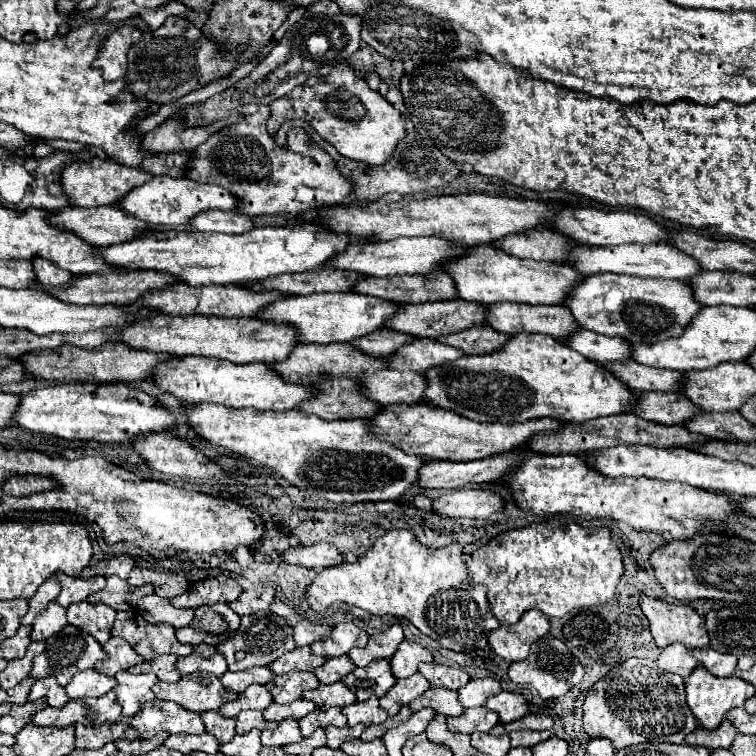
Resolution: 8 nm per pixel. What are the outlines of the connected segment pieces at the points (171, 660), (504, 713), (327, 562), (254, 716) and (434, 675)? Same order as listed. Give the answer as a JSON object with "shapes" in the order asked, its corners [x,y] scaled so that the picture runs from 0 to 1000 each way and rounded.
{"shapes":[[[[209,868],[206,873],[190,876],[190,878],[185,878],[185,881],[172,884],[172,886],[180,889],[180,892],[198,886],[198,889],[204,889],[204,892],[206,892],[212,899],[217,899],[217,902],[233,902],[233,899],[241,897],[238,889],[233,889],[233,873],[235,873],[235,868]]],[[[661,915],[661,918],[651,921],[643,929],[643,937],[659,942],[664,958],[677,955],[677,952],[690,950],[690,947],[698,944],[698,929],[696,929],[696,923],[690,918],[683,918],[683,915]]],[[[421,717],[421,720],[384,722],[378,730],[373,730],[373,741],[381,746],[397,746],[423,757],[434,749],[452,746],[452,733],[439,720]]],[[[323,939],[312,947],[312,968],[315,971],[325,971],[331,968],[333,963],[341,963],[341,966],[349,966],[349,963],[365,963],[368,958],[365,955],[354,955],[349,952],[347,942],[339,942],[339,939]]],[[[556,878],[553,889],[571,905],[571,907],[585,907],[595,913],[606,913],[614,905],[619,905],[622,894],[608,886],[608,884],[595,884],[587,878]]]]}

